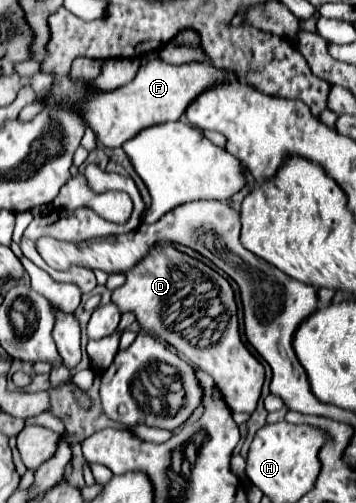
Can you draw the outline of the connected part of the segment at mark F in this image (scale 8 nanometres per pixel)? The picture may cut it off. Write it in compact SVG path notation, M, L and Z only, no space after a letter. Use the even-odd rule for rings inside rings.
M161 59L143 63L135 75L135 79L115 91L97 95L95 91L89 91L85 81L71 81L69 77L63 79L63 83L55 83L49 95L49 105L53 103L65 103L79 107L85 123L95 131L97 139L105 147L121 147L125 141L133 139L141 129L153 127L167 121L177 121L189 103L197 99L203 91L229 83L239 81L235 71L217 69L211 63L185 63L185 65L169 65Z

